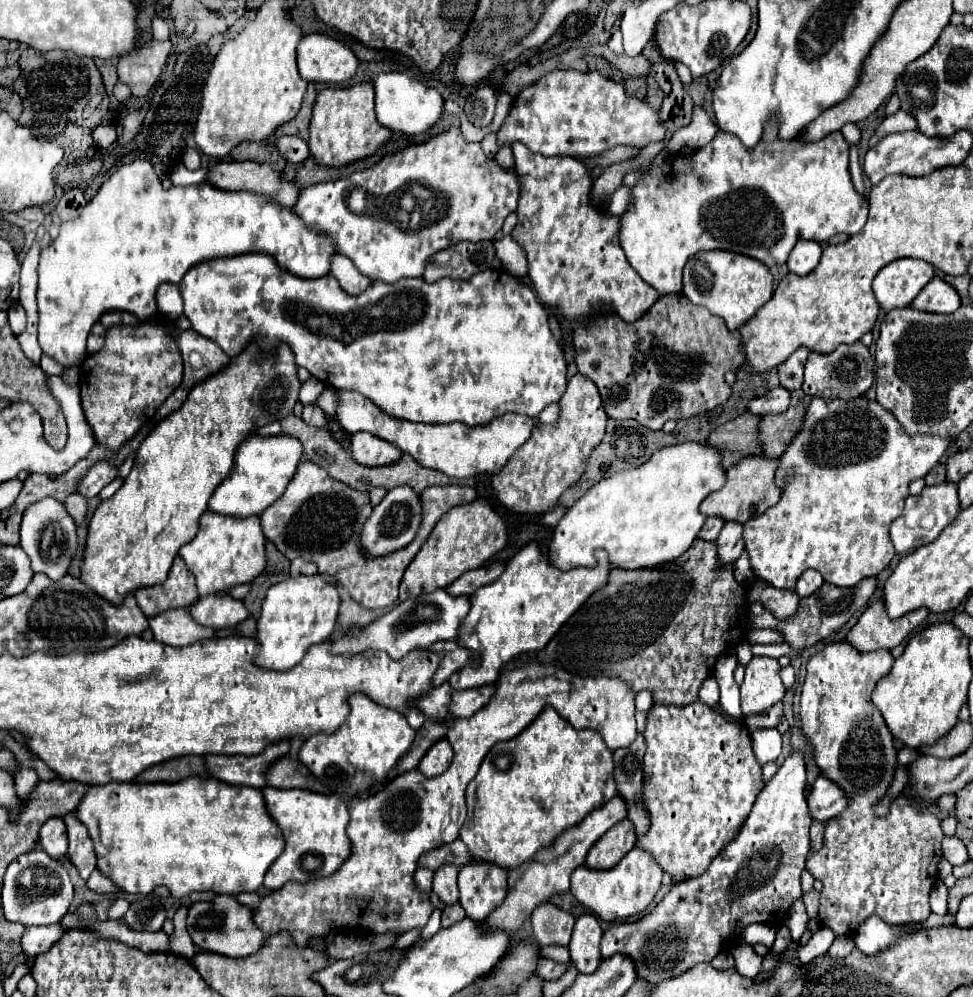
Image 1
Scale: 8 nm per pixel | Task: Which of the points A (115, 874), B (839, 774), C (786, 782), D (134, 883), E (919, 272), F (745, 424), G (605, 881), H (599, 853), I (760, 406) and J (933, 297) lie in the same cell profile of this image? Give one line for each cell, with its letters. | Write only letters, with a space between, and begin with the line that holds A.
A D
B
C
E
F
G
H
I
J

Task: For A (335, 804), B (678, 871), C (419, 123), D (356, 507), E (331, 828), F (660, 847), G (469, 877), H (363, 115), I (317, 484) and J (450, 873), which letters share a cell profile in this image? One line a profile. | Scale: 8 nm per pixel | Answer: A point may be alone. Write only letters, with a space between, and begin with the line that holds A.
A E
B F
C
D I
G
H
J

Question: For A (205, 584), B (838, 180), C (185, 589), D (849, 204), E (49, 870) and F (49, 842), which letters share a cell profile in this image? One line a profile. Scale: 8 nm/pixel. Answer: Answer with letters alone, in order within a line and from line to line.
A
B D
C
E
F

